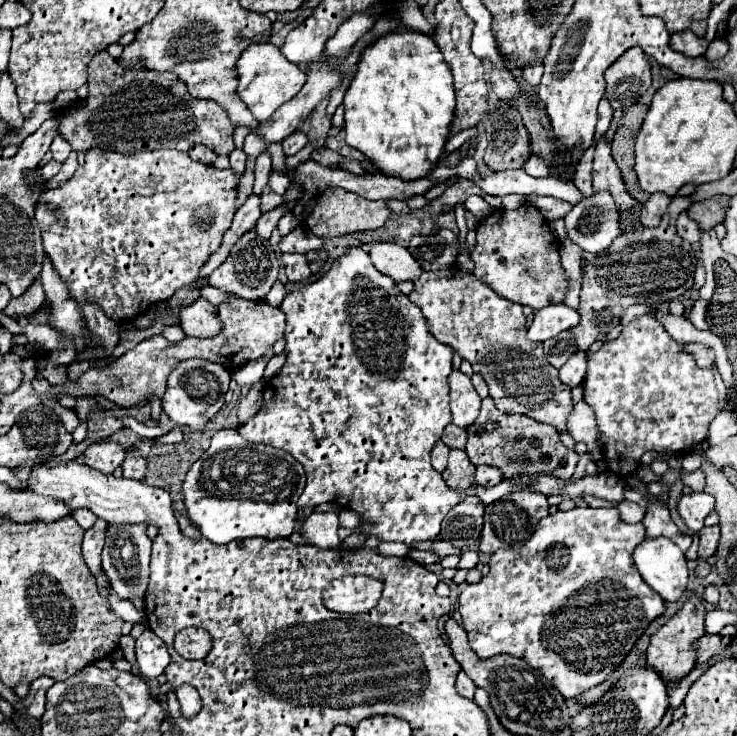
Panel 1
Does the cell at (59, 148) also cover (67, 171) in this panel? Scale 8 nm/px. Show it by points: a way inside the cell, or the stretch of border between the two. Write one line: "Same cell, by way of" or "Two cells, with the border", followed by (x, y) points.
Two cells, with the border (61, 164), (64, 161), (66, 161), (68, 155), (70, 155), (70, 153), (73, 150)

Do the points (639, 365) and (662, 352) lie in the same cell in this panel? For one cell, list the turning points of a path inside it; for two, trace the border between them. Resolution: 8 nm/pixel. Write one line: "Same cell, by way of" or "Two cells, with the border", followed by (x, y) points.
Same cell, by way of (655, 368)

